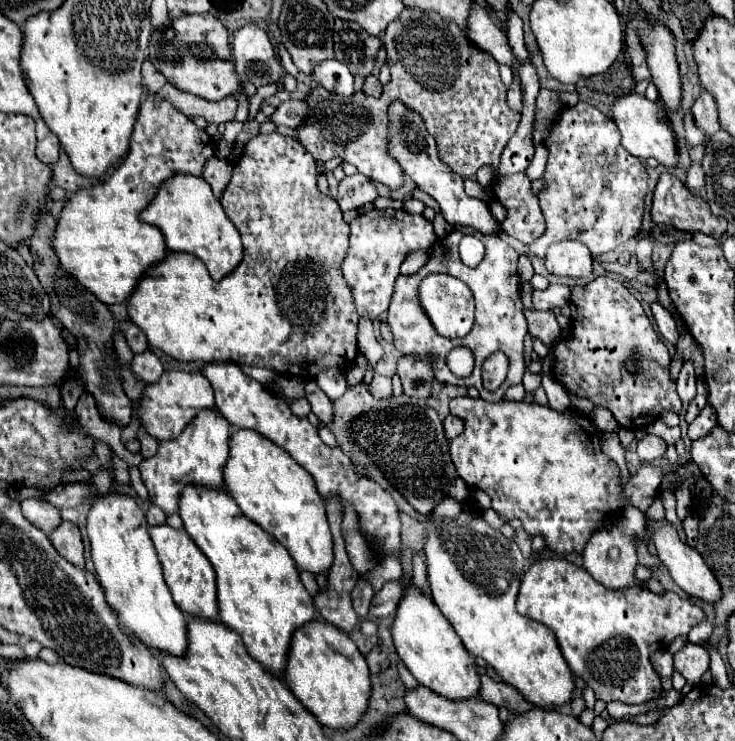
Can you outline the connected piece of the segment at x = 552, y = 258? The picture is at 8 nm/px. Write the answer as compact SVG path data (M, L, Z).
M563 242L563 244L553 244L547 250L545 266L553 276L587 278L593 268L593 258L591 252L583 248L583 244Z

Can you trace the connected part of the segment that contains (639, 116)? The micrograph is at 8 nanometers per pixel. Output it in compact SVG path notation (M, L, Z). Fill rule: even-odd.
M637 92L619 96L611 104L613 122L617 124L621 132L621 144L623 148L633 154L639 160L655 158L663 166L675 166L677 164L677 148L675 148L675 134L669 126L669 116L663 112L663 108L657 102L647 100L645 96L639 96Z

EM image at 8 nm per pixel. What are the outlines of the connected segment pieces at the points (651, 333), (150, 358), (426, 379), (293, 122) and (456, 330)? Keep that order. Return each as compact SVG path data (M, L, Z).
M595 278L571 290L569 336L555 344L553 376L569 390L609 408L625 430L645 430L665 410L681 412L669 378L671 356L659 340L639 300L613 278Z
M143 352L143 354L135 354L131 364L129 364L129 370L135 378L143 380L145 384L153 384L161 378L163 374L163 366L161 366L161 360L151 352Z
M401 356L397 364L397 374L401 376L405 394L413 398L429 398L433 372L425 360L419 360L413 356Z
M289 100L289 102L283 102L275 112L273 116L269 118L275 126L289 126L289 128L297 128L303 118L307 116L307 106L301 102L301 100Z
M435 274L435 276L427 276L421 282L419 288L419 300L423 304L423 310L427 312L429 320L433 322L435 330L445 336L445 338L463 338L469 334L471 326L473 326L473 296L471 290L461 282L455 280L451 276L443 276L443 274Z

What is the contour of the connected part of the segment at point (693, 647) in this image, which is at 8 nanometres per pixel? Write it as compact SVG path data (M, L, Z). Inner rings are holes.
M683 644L683 648L673 656L675 670L683 674L687 684L695 686L701 682L701 676L709 670L709 652L701 644Z

